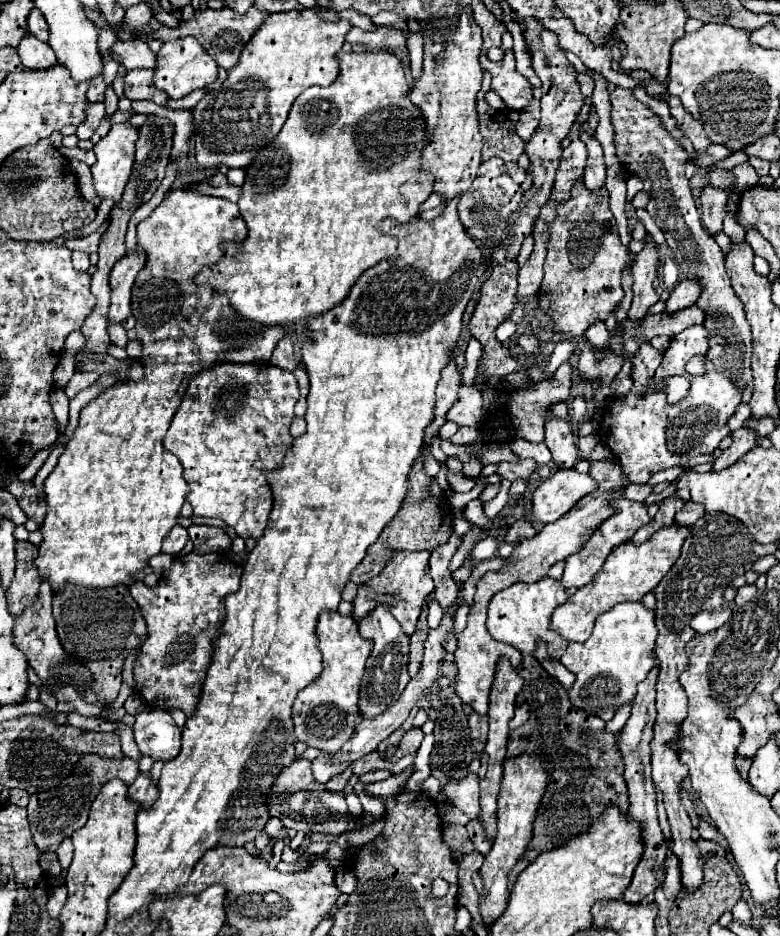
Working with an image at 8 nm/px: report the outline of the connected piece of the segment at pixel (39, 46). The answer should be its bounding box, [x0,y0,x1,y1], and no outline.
[18,33,56,69]

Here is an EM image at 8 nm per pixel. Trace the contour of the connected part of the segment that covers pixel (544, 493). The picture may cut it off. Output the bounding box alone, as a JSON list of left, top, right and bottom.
[532,469,596,523]

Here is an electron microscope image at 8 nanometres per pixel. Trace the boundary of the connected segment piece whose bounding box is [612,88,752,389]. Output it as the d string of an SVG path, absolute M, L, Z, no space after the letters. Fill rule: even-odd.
M617 88L612 92L612 125L616 131L614 141L618 161L626 173L642 179L644 191L650 195L646 211L664 231L666 243L678 261L678 267L684 269L688 279L696 279L704 285L704 293L700 293L696 305L708 313L702 323L708 329L708 359L716 365L720 375L728 377L740 389L746 389L752 383L752 333L748 333L744 307L740 305L736 293L732 293L732 285L728 285L728 273L724 273L724 253L702 227L700 211L696 209L690 183L684 175L688 153L664 129L660 117L648 105L636 101L631 90Z

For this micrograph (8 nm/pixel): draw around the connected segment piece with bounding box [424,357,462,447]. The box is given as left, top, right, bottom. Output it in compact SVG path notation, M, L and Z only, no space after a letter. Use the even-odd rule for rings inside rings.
M450 357L450 363L442 369L442 379L440 379L438 389L436 389L436 405L434 405L436 417L434 417L434 421L426 427L424 447L430 447L430 439L438 435L440 425L446 421L448 409L456 403L456 395L458 395L458 389L460 389L460 381L462 381L462 375L460 375L460 371L458 371L458 367L456 367L454 357Z

